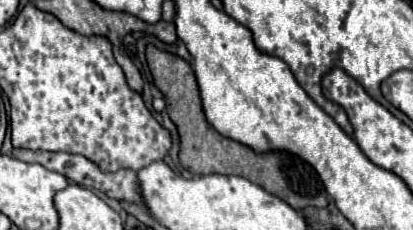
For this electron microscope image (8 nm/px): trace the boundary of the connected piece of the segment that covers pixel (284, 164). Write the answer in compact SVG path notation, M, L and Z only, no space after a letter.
M148 45L146 49L146 61L150 67L150 73L154 77L154 85L162 91L164 101L166 101L166 111L174 125L178 127L180 135L180 165L188 169L190 173L196 175L210 175L210 173L224 173L224 175L240 175L260 187L264 187L268 193L288 201L294 209L304 209L304 207L326 207L328 205L328 195L318 179L318 173L300 157L286 153L286 151L266 151L266 153L256 153L248 145L242 145L238 141L232 141L224 135L220 135L212 125L206 121L204 111L202 111L202 101L198 93L198 83L194 77L192 67L162 49L156 49L154 45Z

